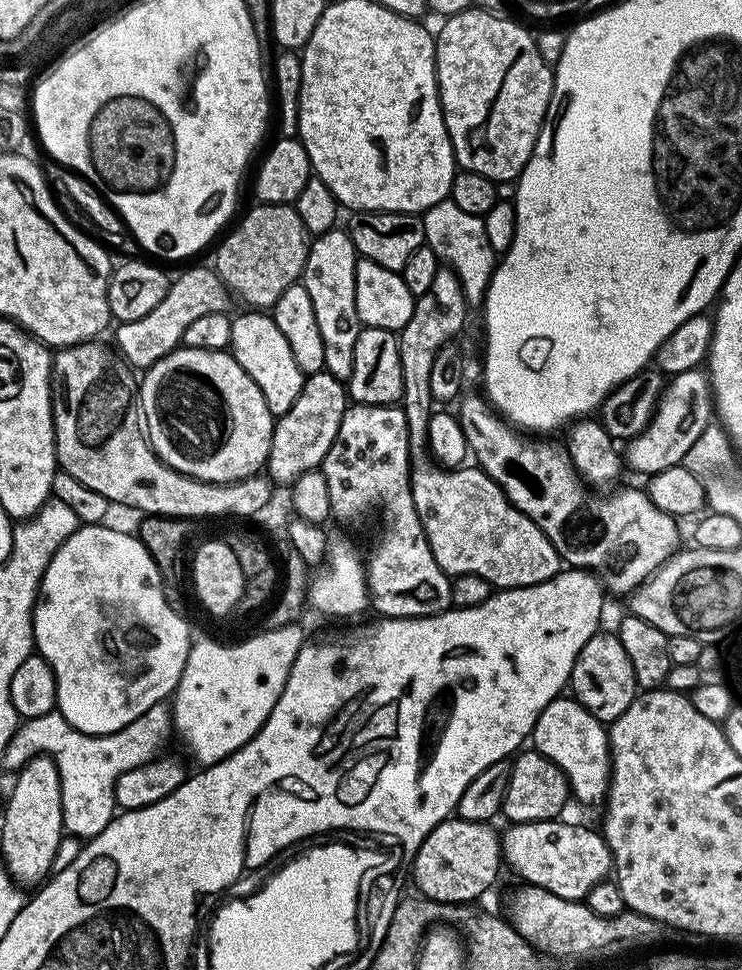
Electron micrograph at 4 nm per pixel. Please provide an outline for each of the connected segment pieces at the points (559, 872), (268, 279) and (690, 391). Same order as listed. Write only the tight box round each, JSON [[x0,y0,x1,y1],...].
[[500,819,612,901],[214,203,310,310],[626,368,714,478]]

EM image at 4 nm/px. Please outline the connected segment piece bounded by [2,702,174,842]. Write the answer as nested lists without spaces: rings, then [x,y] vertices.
[[[164,702],[150,706],[150,710],[146,710],[146,714],[138,714],[138,718],[134,718],[134,722],[122,726],[122,730],[101,736],[91,736],[76,728],[71,728],[64,715],[59,710],[53,710],[38,718],[24,720],[17,727],[14,738],[10,738],[10,742],[2,749],[2,756],[4,756],[5,766],[12,768],[11,770],[23,768],[24,764],[30,762],[30,758],[37,754],[48,756],[56,763],[60,775],[65,833],[69,837],[71,835],[81,836],[81,841],[87,842],[92,837],[102,834],[102,830],[106,830],[106,826],[112,821],[113,816],[117,815],[118,809],[113,790],[118,778],[122,778],[122,774],[126,774],[126,770],[134,770],[134,766],[149,764],[151,760],[157,759],[162,752],[160,747],[167,742],[168,736],[170,740],[173,732],[172,710]]]

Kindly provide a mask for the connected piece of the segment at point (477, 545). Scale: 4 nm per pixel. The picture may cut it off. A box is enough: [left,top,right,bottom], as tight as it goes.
[400,266,562,589]

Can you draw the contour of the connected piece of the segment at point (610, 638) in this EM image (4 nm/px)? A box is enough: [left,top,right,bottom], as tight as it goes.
[570,630,638,722]

